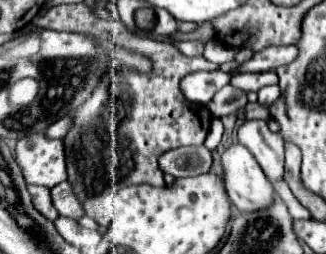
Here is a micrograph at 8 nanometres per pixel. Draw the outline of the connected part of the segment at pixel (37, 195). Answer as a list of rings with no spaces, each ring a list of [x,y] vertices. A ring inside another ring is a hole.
[[[28,185],[28,193],[32,195],[32,203],[34,203],[36,211],[40,211],[50,221],[58,219],[58,211],[54,209],[54,205],[50,201],[50,189],[38,187],[38,185]]]

